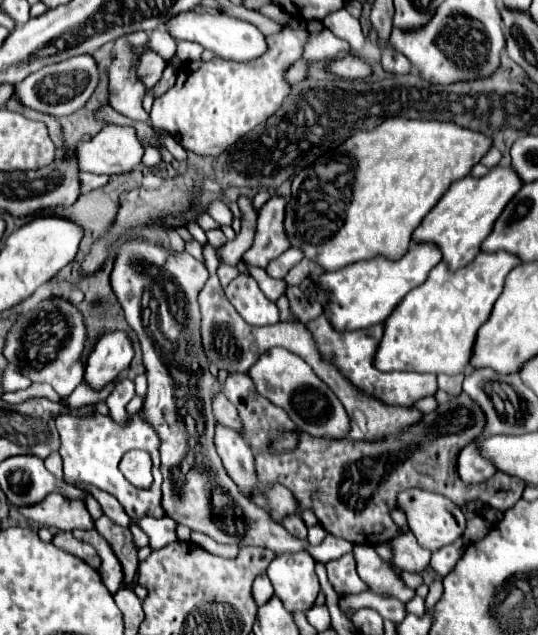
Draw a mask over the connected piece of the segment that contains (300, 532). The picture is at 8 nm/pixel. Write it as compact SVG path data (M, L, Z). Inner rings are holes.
M289 516L281 524L287 528L287 532L291 536L295 536L295 538L307 538L307 526L305 526L305 522L299 516Z

